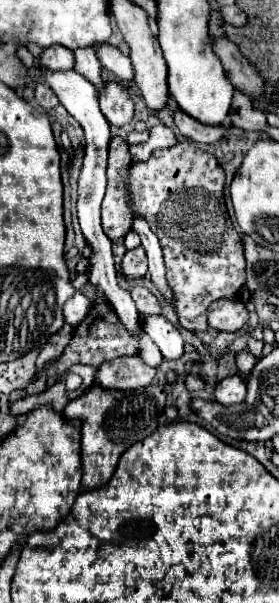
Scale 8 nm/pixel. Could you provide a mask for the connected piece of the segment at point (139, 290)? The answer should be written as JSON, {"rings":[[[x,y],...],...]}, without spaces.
{"rings":[[[134,286],[130,290],[130,296],[136,304],[136,310],[138,310],[138,316],[140,316],[140,328],[144,324],[144,318],[146,316],[154,316],[154,314],[162,314],[162,306],[158,302],[158,298],[144,286]]]}

